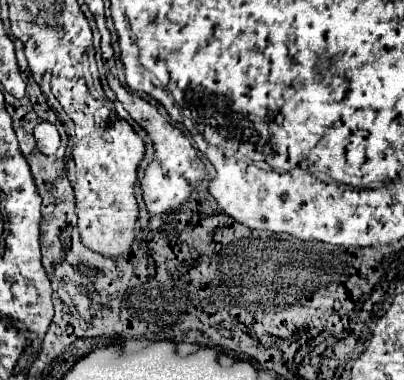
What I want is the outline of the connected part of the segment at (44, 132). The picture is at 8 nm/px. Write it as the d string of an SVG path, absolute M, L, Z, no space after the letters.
M40 122L36 128L34 128L34 138L36 138L36 146L42 154L54 154L60 146L60 136L58 136L58 130L54 124L50 122Z

